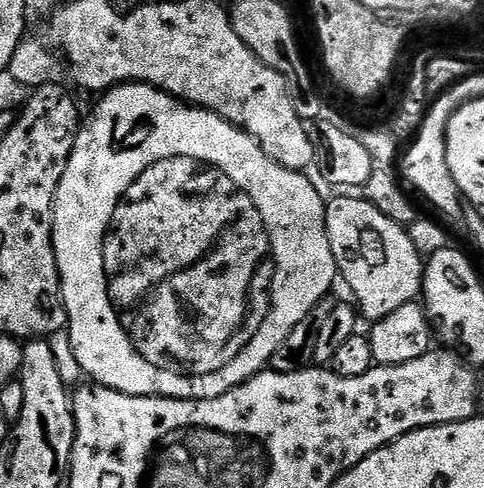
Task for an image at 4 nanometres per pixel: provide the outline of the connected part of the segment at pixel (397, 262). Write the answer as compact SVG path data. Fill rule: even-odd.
M335 196L326 207L325 224L329 248L333 248L335 269L341 282L351 289L358 313L374 324L389 316L389 312L397 312L401 304L416 301L423 288L425 258L417 252L410 233L389 220L389 216L377 212L377 208L362 196Z

